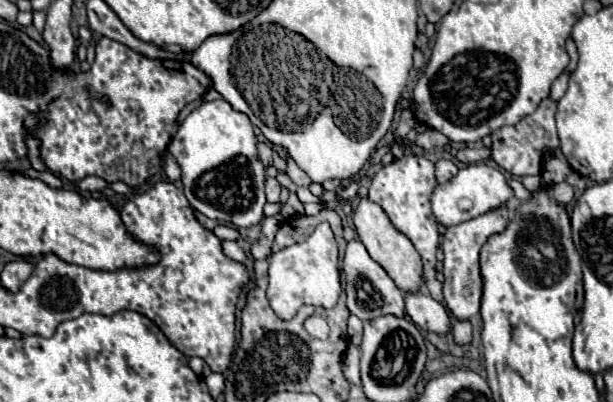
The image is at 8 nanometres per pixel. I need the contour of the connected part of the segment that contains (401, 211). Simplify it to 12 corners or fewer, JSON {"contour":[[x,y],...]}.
{"contour":[[405,153],[379,169],[369,199],[411,239],[423,287],[435,279],[439,243],[431,213],[435,163]]}

